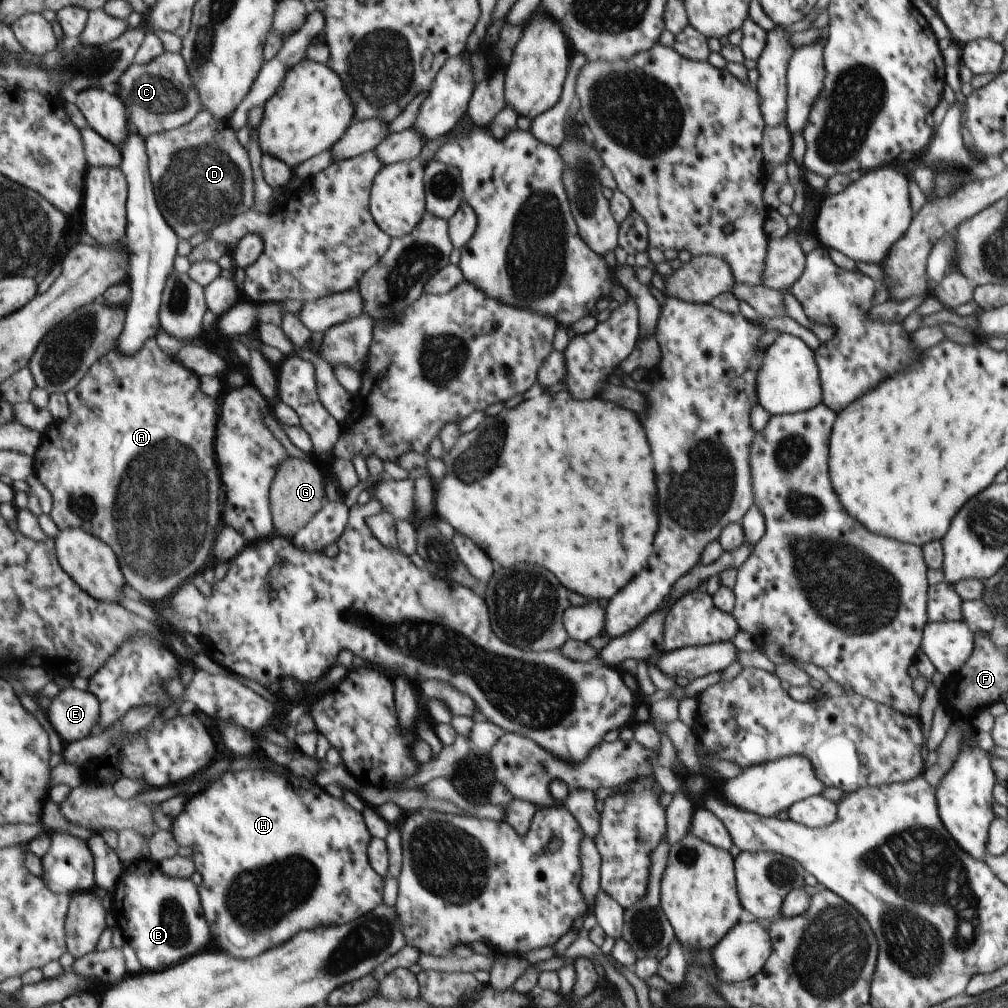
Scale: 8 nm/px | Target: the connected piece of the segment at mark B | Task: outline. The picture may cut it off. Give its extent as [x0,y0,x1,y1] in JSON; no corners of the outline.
[113,857,213,972]

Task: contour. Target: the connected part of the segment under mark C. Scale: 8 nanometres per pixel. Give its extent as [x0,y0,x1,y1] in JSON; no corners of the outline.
[117,51,204,141]

